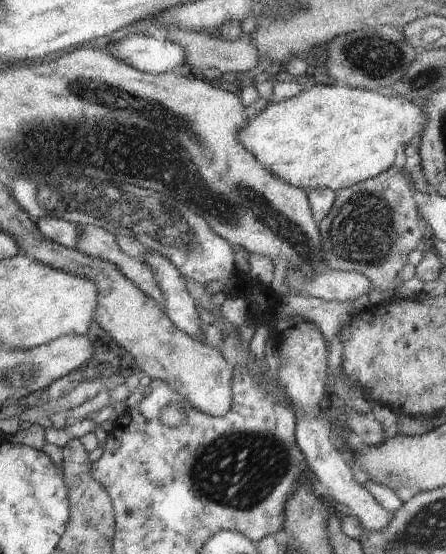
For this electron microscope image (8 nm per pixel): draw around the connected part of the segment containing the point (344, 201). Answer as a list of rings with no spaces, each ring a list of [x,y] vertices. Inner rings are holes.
[[[390,166],[376,177],[355,183],[350,187],[336,192],[336,199],[323,220],[318,222],[322,240],[322,257],[327,270],[357,271],[365,275],[373,288],[383,288],[381,294],[385,296],[385,290],[394,286],[399,270],[408,263],[411,251],[419,248],[421,240],[428,233],[418,211],[414,199],[416,189],[410,174],[396,166]]]

